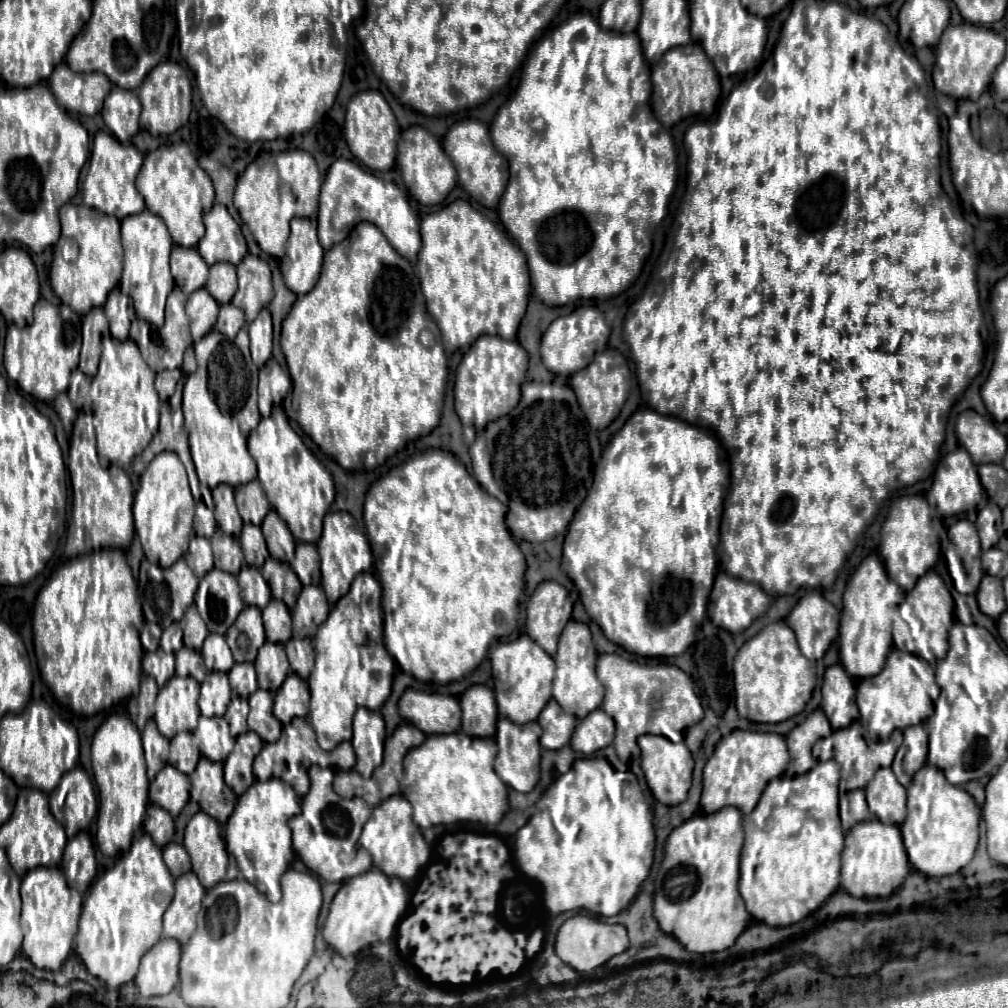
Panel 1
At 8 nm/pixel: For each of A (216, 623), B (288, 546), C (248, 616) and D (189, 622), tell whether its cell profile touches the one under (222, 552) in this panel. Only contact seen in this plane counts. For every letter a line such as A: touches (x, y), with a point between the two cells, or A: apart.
A: touches (225, 571)
B: apart
C: apart
D: apart

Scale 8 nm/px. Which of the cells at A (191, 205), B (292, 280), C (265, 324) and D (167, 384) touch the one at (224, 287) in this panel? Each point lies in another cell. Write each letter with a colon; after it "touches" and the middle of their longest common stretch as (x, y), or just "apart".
A: apart
B: apart
C: apart
D: apart

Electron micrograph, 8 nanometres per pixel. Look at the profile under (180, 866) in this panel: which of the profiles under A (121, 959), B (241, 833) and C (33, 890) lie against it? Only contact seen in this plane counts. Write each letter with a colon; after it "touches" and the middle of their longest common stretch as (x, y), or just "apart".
A: touches (165, 864)
B: apart
C: apart

